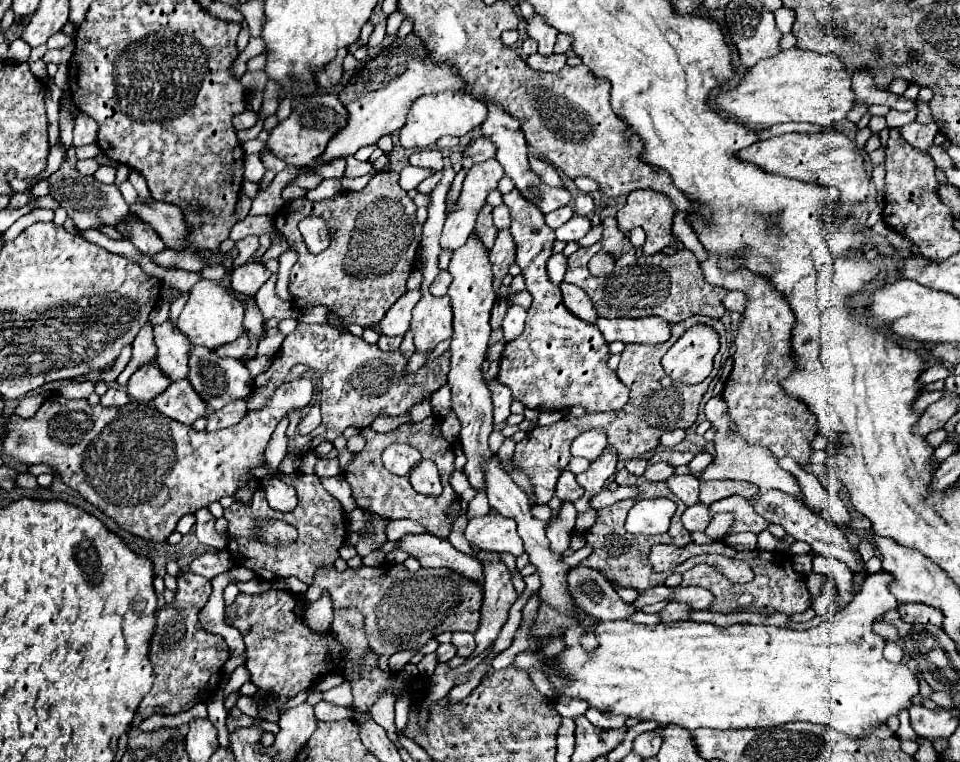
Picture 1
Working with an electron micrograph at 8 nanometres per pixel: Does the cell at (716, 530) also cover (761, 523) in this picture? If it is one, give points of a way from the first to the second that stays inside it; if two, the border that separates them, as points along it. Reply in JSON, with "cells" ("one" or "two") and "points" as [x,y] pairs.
{"cells":"two","points":[[710,519],[716,518],[721,513],[733,514],[733,524],[731,524],[731,528],[727,530],[726,535]]}

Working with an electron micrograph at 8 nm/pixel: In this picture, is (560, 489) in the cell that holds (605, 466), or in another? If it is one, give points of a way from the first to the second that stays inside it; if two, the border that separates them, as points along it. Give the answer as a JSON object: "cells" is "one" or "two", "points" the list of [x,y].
{"cells":"two","points":[[573,503],[580,499],[584,494],[584,490],[580,485],[580,482],[577,480],[576,475]]}

